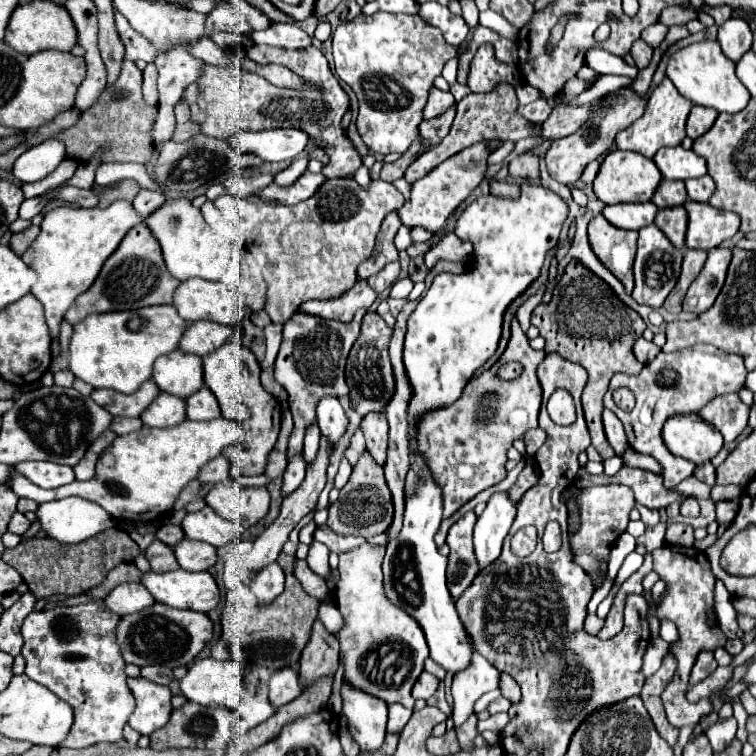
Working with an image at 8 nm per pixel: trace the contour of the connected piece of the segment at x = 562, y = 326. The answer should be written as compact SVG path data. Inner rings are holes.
M573 258L565 274L559 278L553 290L553 298L549 304L539 304L531 314L531 324L541 326L541 336L545 338L545 352L557 352L569 362L581 364L589 372L587 386L583 390L583 412L587 420L587 428L591 434L591 446L601 454L603 460L615 456L613 448L609 446L601 412L603 412L603 396L609 388L609 380L615 372L625 374L639 374L643 364L633 354L635 340L643 334L645 322L641 316L631 310L627 304L623 304L613 290L603 282L597 274L593 274L585 264L581 264L577 258Z

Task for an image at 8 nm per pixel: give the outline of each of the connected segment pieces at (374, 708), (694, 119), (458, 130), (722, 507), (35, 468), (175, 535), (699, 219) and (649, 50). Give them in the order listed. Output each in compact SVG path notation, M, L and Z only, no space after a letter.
M347 684L341 688L343 714L349 722L349 732L359 744L361 752L375 752L383 746L387 704L371 694L359 692Z
M695 106L687 118L687 136L689 138L699 138L703 136L713 122L717 120L719 112L715 112L715 108L705 108L705 106Z
M499 84L493 92L489 94L467 94L459 104L457 104L457 114L451 126L451 132L445 136L445 140L441 144L437 144L435 148L431 148L427 154L421 154L405 172L405 180L409 184L413 184L415 180L423 178L427 172L431 172L433 168L437 168L443 160L451 158L453 154L461 152L463 148L469 148L481 140L495 140L493 148L499 146L499 140L521 140L527 136L535 136L537 138L537 130L531 128L533 124L517 114L517 96L511 84Z
M715 502L715 512L719 526L733 522L733 518L737 516L737 502Z
M21 462L11 468L11 474L21 472L41 488L59 488L75 480L73 468L55 462Z
M165 524L165 526L161 526L161 528L157 530L157 538L159 538L161 542L165 542L167 546L175 546L175 544L179 544L179 542L185 538L185 534L183 534L181 526Z
M691 200L685 210L689 216L687 248L711 250L739 232L739 214L735 212L723 212L711 204Z
M637 40L631 48L631 56L637 64L637 68L645 68L649 62L651 62L651 56L653 56L653 48L649 46L643 40Z

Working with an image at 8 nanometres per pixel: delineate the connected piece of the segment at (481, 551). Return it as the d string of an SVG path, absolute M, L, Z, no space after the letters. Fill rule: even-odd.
M495 492L485 512L479 516L475 524L475 556L479 562L479 570L493 564L501 554L503 538L507 536L513 520L515 520L517 504L509 498L509 492Z

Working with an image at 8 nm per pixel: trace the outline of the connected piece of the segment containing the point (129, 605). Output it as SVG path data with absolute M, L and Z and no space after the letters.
M141 582L119 584L105 598L105 606L111 612L119 614L119 616L127 616L127 614L141 612L143 608L147 608L151 604L155 604L155 600L153 600L151 592Z

